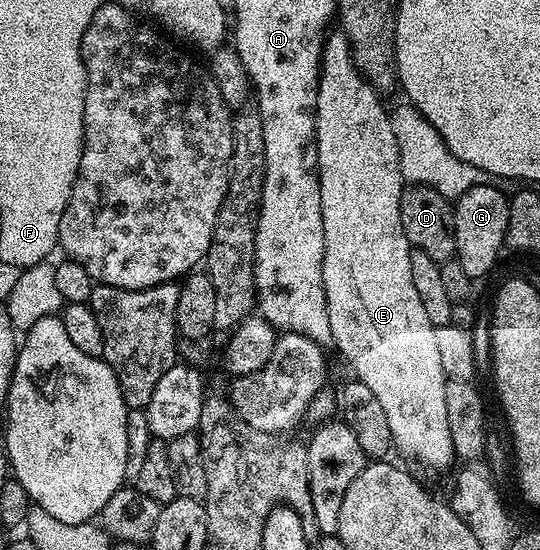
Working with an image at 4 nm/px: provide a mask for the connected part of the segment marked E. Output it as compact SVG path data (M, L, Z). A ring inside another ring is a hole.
M335 32L336 34L329 33L324 39L324 51L320 54L320 83L318 84L318 100L316 101L316 172L320 176L320 195L322 196L322 228L324 229L324 259L322 260L322 280L324 281L324 287L326 288L326 308L328 309L328 315L330 316L330 332L332 333L332 342L334 346L344 353L346 361L352 365L352 370L355 377L362 384L366 384L366 388L370 388L370 392L374 392L374 397L381 402L383 410L386 412L386 421L390 424L390 432L392 433L392 440L395 449L401 450L408 458L413 458L416 462L421 462L424 466L448 466L451 462L454 462L456 453L454 452L454 444L450 440L450 423L446 421L446 383L450 381L447 376L442 372L442 359L439 356L438 348L436 346L434 332L436 327L433 326L430 316L426 316L425 310L422 309L422 300L418 300L418 292L414 289L414 280L410 277L410 252L412 247L408 245L406 240L406 232L402 232L402 216L400 215L400 197L405 188L405 181L403 176L400 175L400 161L398 160L398 140L394 136L394 128L392 127L392 120L389 111L384 111L384 106L380 103L381 95L372 87L371 84L364 79L360 70L354 64L352 59L352 49L348 43L348 37L342 32Z

